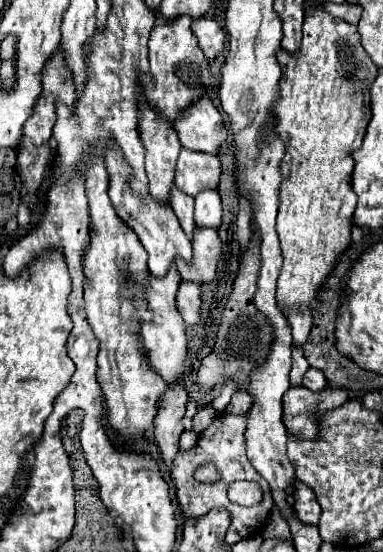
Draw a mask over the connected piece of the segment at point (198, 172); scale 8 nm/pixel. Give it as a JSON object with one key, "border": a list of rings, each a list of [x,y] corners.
{"border":[[[182,149],[176,165],[174,183],[182,193],[196,197],[200,191],[218,189],[220,175],[222,175],[222,169],[220,169],[218,157]]]}

